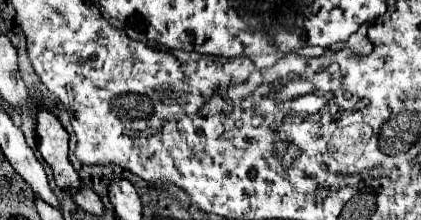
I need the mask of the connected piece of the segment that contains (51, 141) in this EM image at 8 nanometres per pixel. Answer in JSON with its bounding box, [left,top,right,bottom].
[36,110,80,190]

